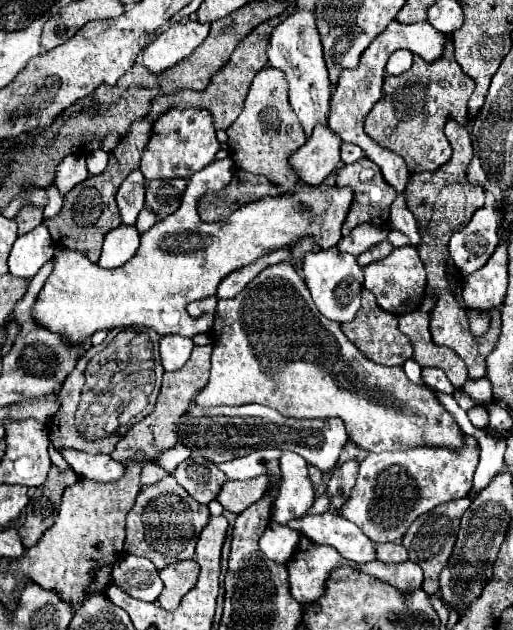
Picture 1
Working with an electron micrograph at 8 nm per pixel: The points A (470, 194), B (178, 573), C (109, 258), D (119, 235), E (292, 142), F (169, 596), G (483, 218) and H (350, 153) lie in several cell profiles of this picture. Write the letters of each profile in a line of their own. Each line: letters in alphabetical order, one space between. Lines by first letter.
A
B F
C D
E
G
H

